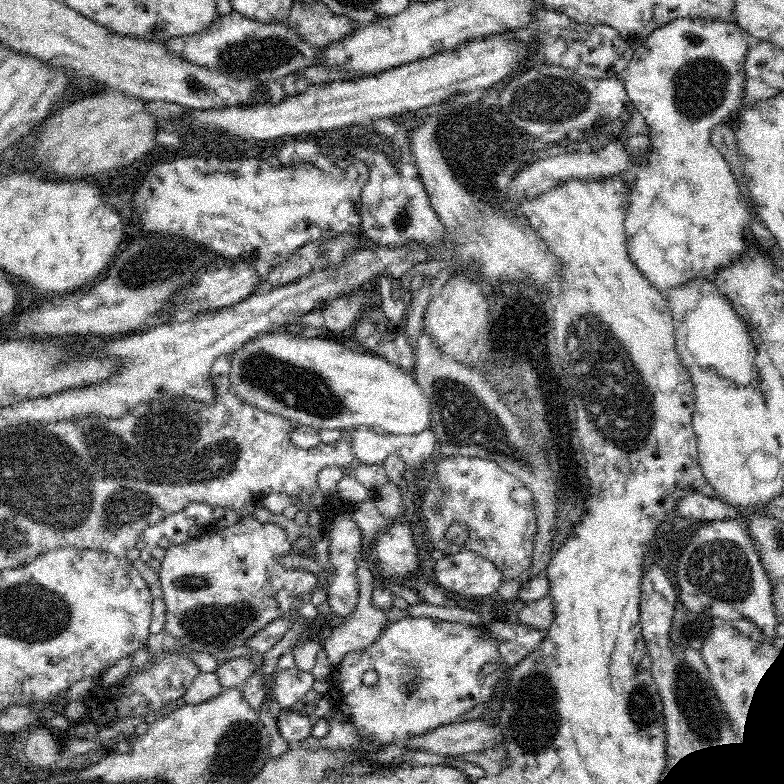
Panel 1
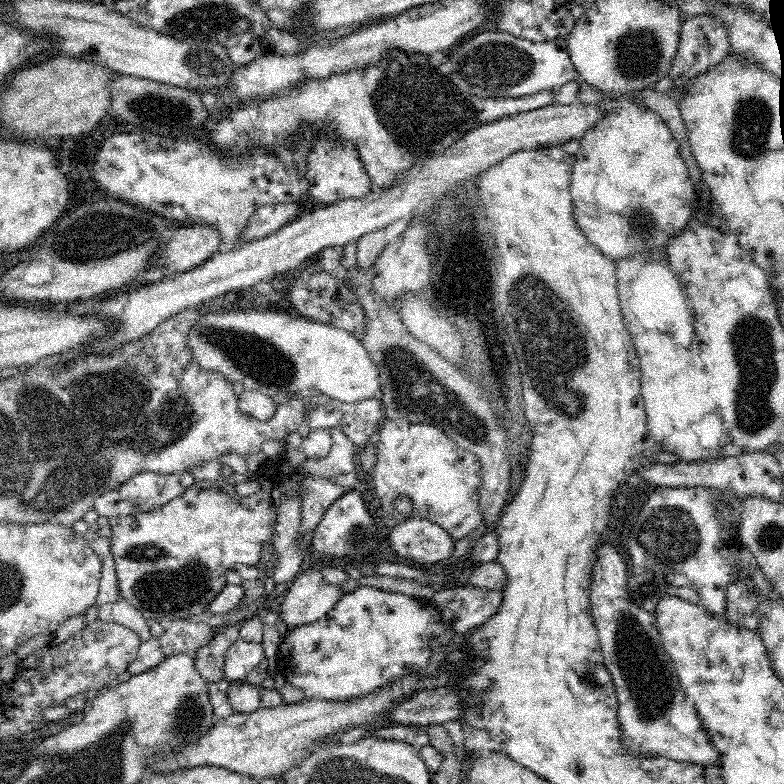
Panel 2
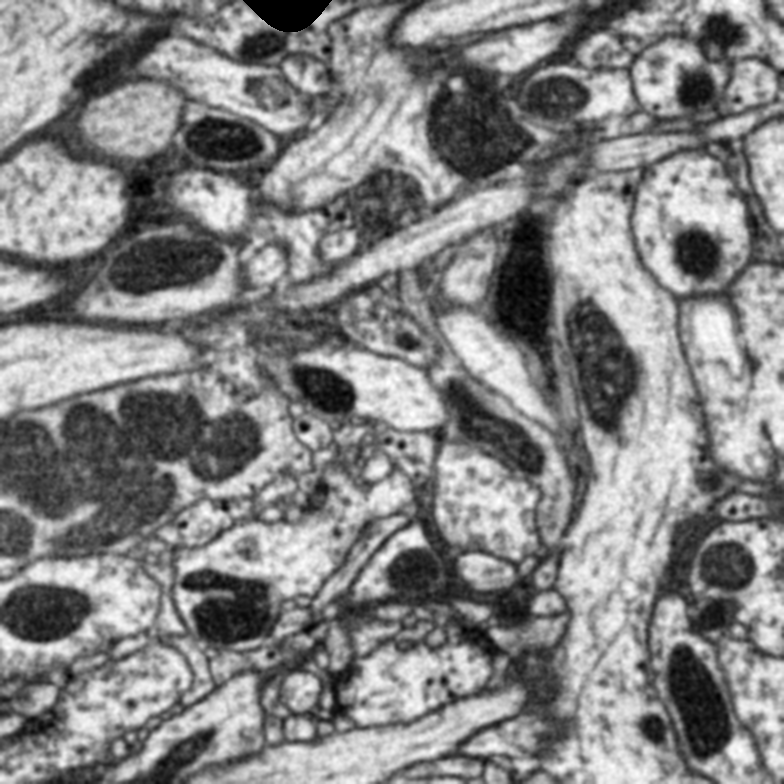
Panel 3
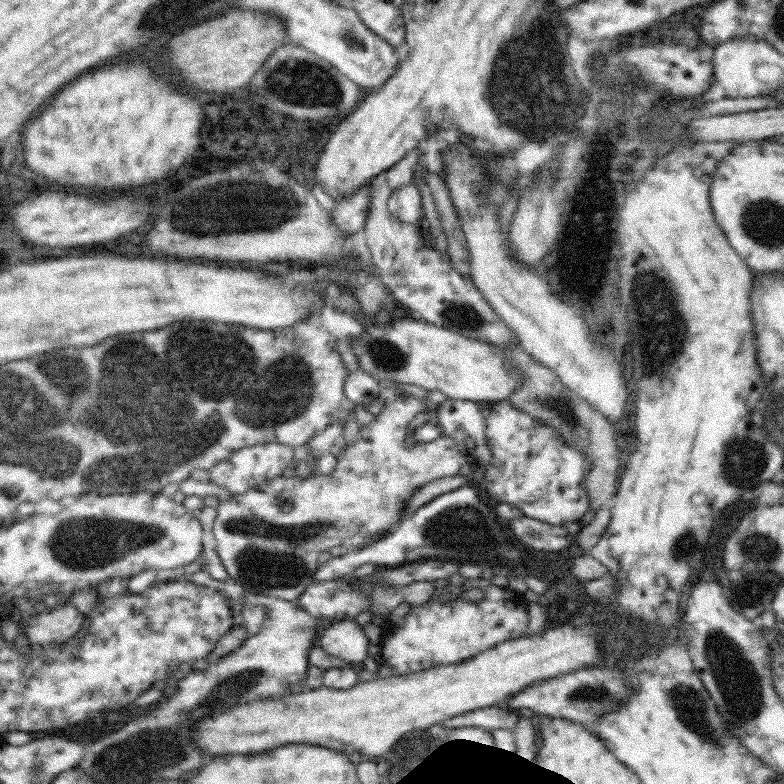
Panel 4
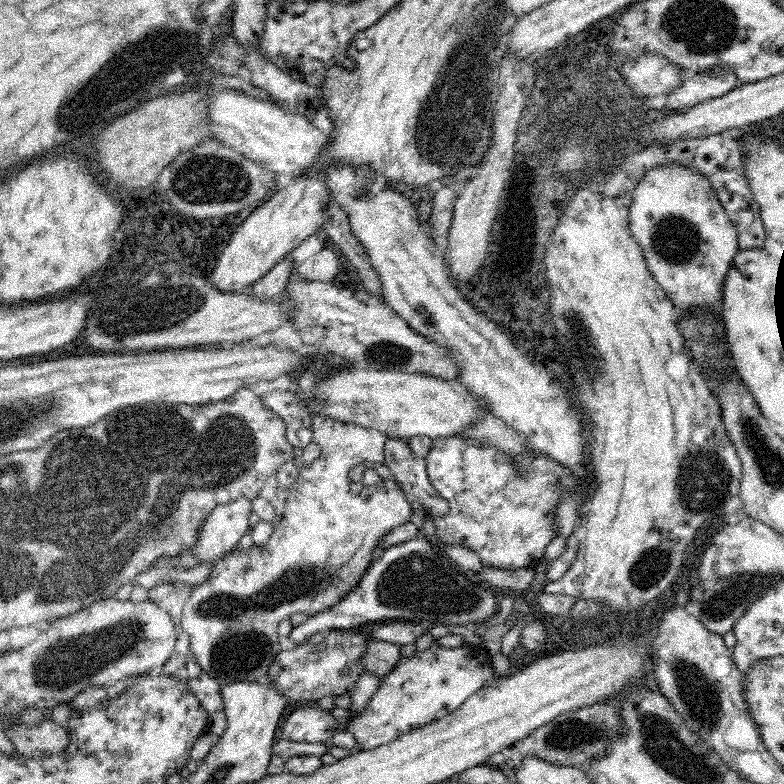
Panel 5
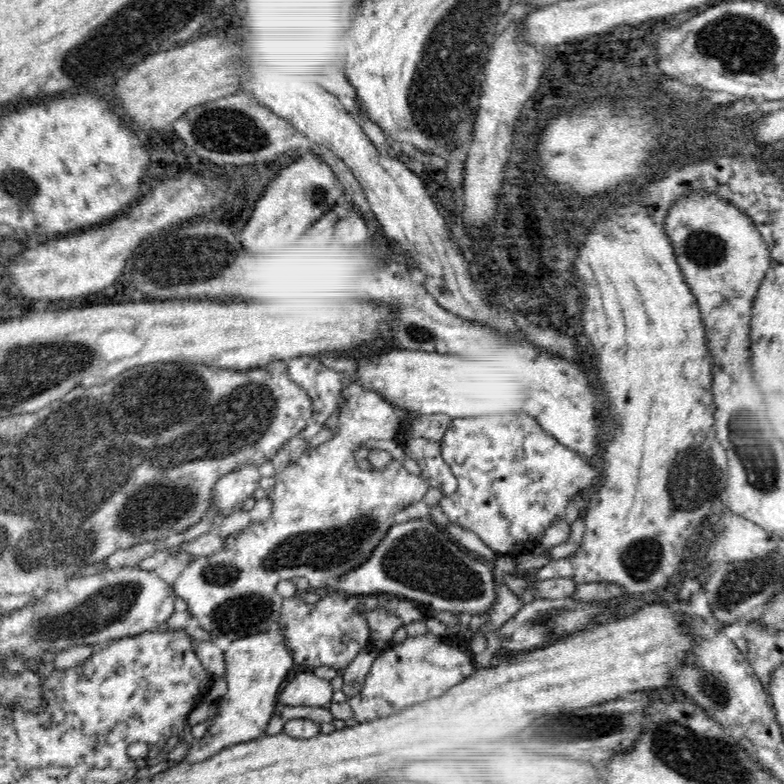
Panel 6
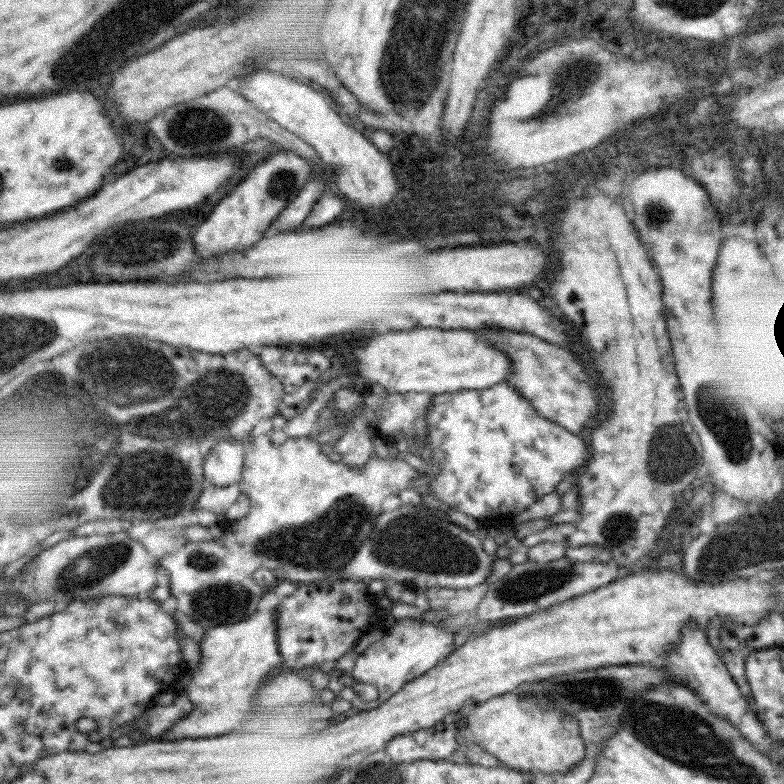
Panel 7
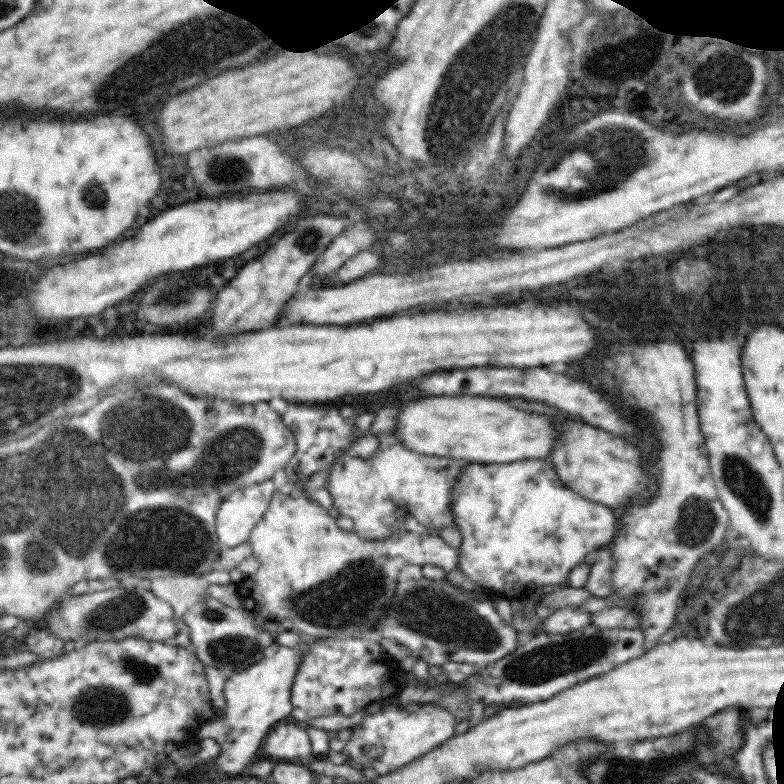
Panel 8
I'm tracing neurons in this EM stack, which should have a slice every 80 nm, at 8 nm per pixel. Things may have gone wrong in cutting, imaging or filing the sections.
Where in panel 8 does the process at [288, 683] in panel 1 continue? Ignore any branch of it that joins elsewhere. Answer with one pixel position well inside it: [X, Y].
[287, 742]

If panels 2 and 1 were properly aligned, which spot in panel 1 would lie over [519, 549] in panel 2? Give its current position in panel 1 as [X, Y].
[573, 582]

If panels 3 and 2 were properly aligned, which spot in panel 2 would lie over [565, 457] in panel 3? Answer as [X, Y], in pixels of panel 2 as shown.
[509, 424]

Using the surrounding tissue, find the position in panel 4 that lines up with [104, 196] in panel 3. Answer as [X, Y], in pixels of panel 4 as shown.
[169, 136]

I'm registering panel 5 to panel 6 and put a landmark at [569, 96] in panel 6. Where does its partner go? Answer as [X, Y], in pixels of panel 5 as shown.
[565, 90]

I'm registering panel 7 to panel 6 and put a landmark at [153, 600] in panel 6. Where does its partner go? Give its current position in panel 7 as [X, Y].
[131, 573]

